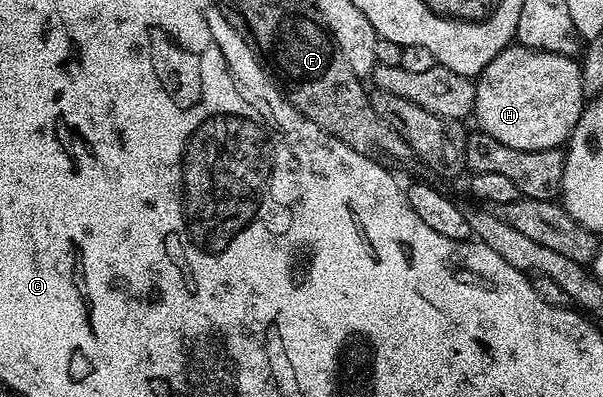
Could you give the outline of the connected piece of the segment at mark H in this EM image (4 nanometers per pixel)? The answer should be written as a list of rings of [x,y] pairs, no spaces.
[[[519,43],[509,45],[475,78],[474,121],[480,124],[477,126],[483,132],[498,139],[498,143],[506,143],[506,147],[518,147],[518,151],[561,148],[574,131],[586,104],[580,67],[581,62],[576,57],[563,57],[557,53],[526,49]]]

